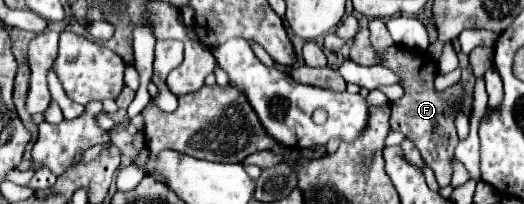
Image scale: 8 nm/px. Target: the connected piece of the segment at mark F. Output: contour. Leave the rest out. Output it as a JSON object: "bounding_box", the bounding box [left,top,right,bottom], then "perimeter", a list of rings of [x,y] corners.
{"bounding_box":[350,26,464,186],"perimeter":[[[366,26],[360,28],[360,32],[356,34],[356,38],[350,44],[350,60],[354,60],[356,64],[362,64],[362,66],[374,66],[374,64],[388,66],[400,78],[398,84],[404,88],[404,96],[400,100],[392,102],[392,106],[390,106],[390,110],[392,110],[390,126],[392,126],[392,130],[402,132],[408,140],[412,140],[416,144],[422,158],[434,170],[438,184],[448,186],[452,172],[454,172],[454,168],[452,168],[454,148],[458,144],[454,120],[456,120],[456,114],[462,112],[464,86],[458,82],[442,92],[436,90],[434,80],[438,76],[438,68],[436,68],[436,62],[426,52],[418,52],[408,46],[392,46],[392,48],[386,48],[382,54],[378,54],[370,42],[370,30]]]}

